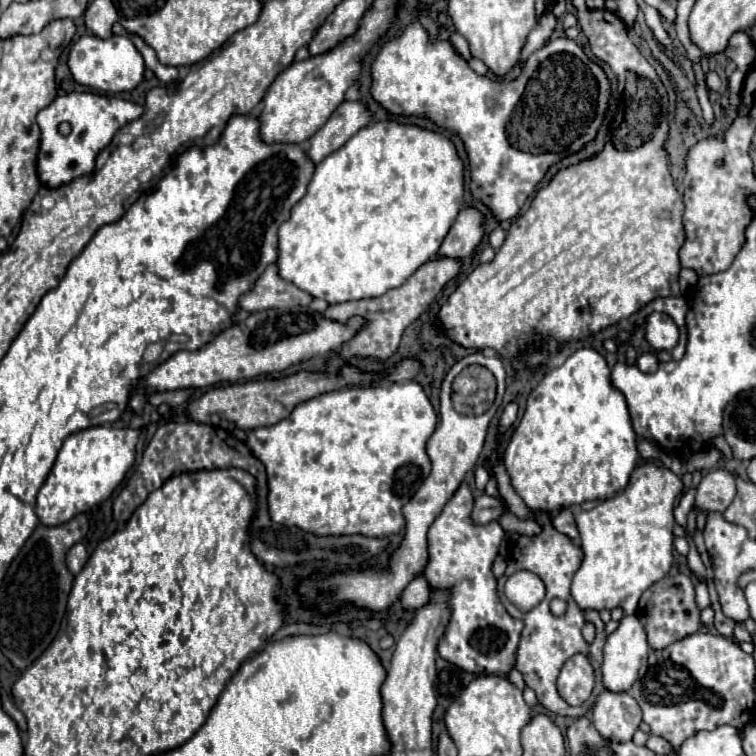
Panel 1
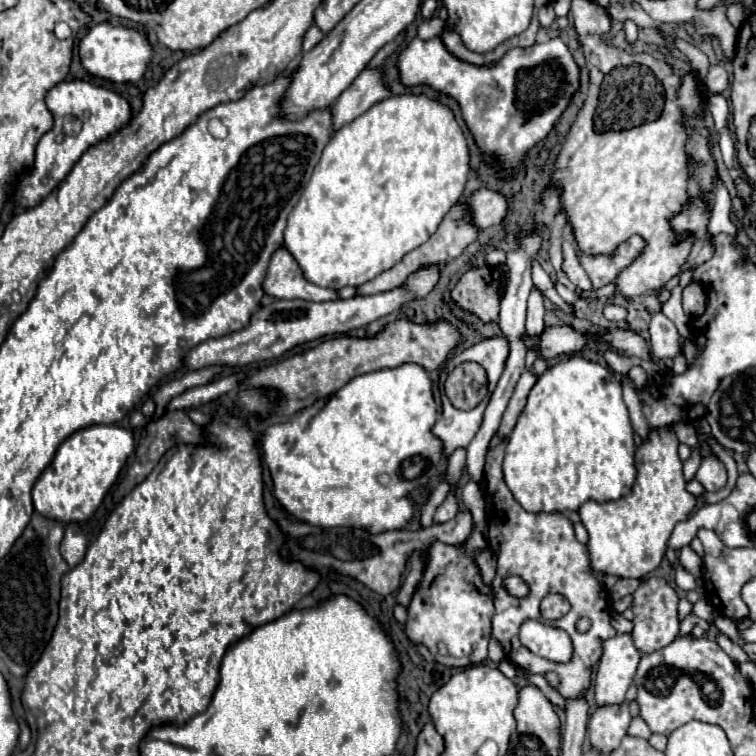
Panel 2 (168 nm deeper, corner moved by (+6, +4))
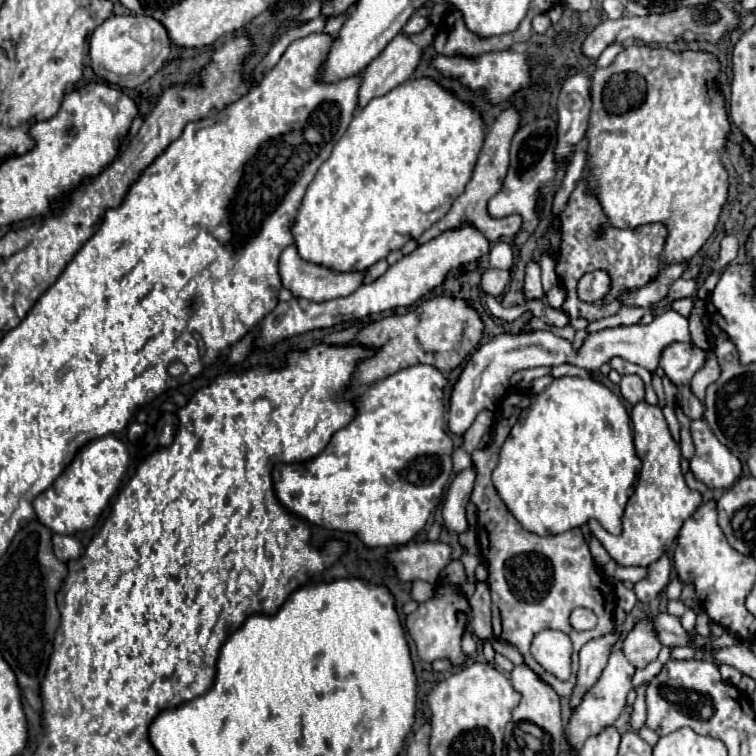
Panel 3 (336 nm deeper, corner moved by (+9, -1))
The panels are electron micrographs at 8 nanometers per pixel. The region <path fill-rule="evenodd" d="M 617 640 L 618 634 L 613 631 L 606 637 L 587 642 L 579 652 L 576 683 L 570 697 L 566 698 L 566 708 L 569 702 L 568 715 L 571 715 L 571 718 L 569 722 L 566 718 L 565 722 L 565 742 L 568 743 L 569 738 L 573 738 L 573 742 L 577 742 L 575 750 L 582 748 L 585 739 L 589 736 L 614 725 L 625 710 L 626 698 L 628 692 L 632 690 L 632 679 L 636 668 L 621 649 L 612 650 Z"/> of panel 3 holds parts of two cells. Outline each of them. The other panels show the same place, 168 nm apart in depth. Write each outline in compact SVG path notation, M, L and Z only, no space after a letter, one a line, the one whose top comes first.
M613 631L606 637L595 638L581 647L576 683L570 697L566 698L566 708L569 702L569 712L575 711L580 706L583 697L599 680L617 640L618 634Z
M621 649L612 650L599 680L583 697L580 706L575 711L569 712L568 715L571 715L571 718L569 718L569 722L566 718L565 742L568 743L569 738L573 738L573 742L577 742L575 750L579 750L589 736L597 734L607 726L614 725L619 715L625 710L628 692L632 690L634 672L636 672L635 666L629 662L623 651Z

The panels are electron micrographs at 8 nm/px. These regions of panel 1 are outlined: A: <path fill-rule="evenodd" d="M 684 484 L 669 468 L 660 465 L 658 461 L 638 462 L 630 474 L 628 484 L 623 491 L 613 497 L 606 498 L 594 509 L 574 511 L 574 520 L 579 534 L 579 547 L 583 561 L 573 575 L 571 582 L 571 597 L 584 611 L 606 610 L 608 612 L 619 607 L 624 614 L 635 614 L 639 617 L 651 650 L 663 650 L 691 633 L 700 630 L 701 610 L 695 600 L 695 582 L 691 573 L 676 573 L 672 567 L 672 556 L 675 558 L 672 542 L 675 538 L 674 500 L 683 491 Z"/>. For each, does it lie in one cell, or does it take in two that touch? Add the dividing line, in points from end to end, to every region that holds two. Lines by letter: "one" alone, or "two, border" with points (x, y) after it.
A: two, border (672, 572), (667, 573), (654, 582), (639, 597), (635, 613)

